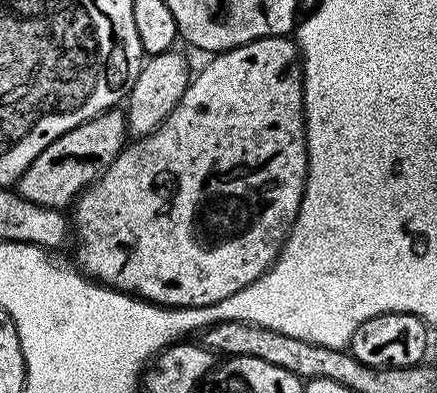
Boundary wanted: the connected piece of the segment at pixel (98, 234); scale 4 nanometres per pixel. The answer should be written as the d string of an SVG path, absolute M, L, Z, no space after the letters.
M287 36L282 38L262 38L244 46L235 46L232 50L224 50L222 54L214 55L210 61L211 63L200 74L198 71L192 77L187 86L185 96L181 96L177 108L173 108L173 112L169 112L166 120L151 134L147 134L144 138L132 141L124 146L122 152L113 160L113 164L109 164L106 172L100 174L90 186L86 187L73 203L73 211L75 210L75 218L73 214L73 234L74 237L75 234L79 237L79 247L75 250L75 258L79 261L77 263L78 269L86 274L88 278L109 286L112 290L122 290L125 294L130 294L136 298L144 298L147 302L154 302L157 306L212 306L229 296L233 296L233 292L253 284L253 280L260 278L275 263L275 259L279 257L279 249L283 246L287 235L290 234L291 226L294 224L297 212L301 208L303 189L307 183L307 129L303 123L303 60L299 56L298 45Z

